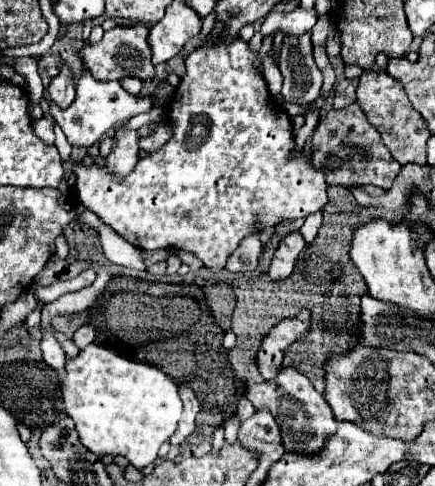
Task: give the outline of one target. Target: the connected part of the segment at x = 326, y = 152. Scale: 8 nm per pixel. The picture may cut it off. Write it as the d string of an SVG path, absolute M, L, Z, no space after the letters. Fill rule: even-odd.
M348 105L344 109L330 109L326 115L322 115L320 123L314 129L314 139L312 139L312 153L310 153L314 167L322 169L326 175L328 185L340 185L346 189L352 187L364 187L364 185L376 185L380 189L390 189L400 165L390 157L390 151L382 145L378 131L366 121L366 115L362 113L360 105ZM342 141L348 141L348 145L366 145L368 157L362 157L354 147L342 145Z

